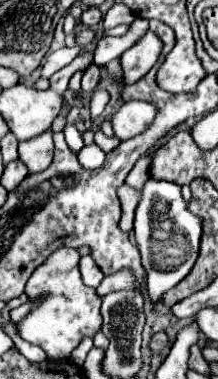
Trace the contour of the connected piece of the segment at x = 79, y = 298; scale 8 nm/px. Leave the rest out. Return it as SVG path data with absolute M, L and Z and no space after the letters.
M72 247L56 249L46 263L42 263L26 283L26 295L30 299L42 297L42 303L18 323L20 337L32 345L38 345L54 361L70 357L72 349L80 343L82 337L94 337L100 331L100 297L94 289L86 287L78 271L80 253Z

